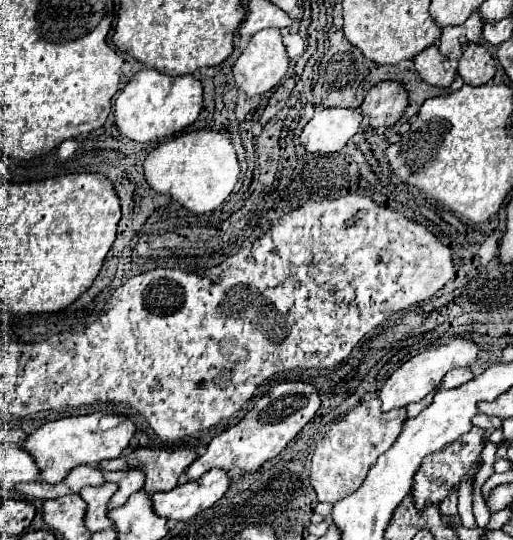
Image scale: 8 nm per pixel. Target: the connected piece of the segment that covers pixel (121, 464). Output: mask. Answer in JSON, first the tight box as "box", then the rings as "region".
{"box":[99,456,131,470],"region":[[[119,456],[119,458],[115,458],[115,460],[105,460],[105,462],[101,462],[99,468],[101,468],[101,470],[129,470],[131,466],[129,466],[129,462],[127,462],[123,456]]]}

